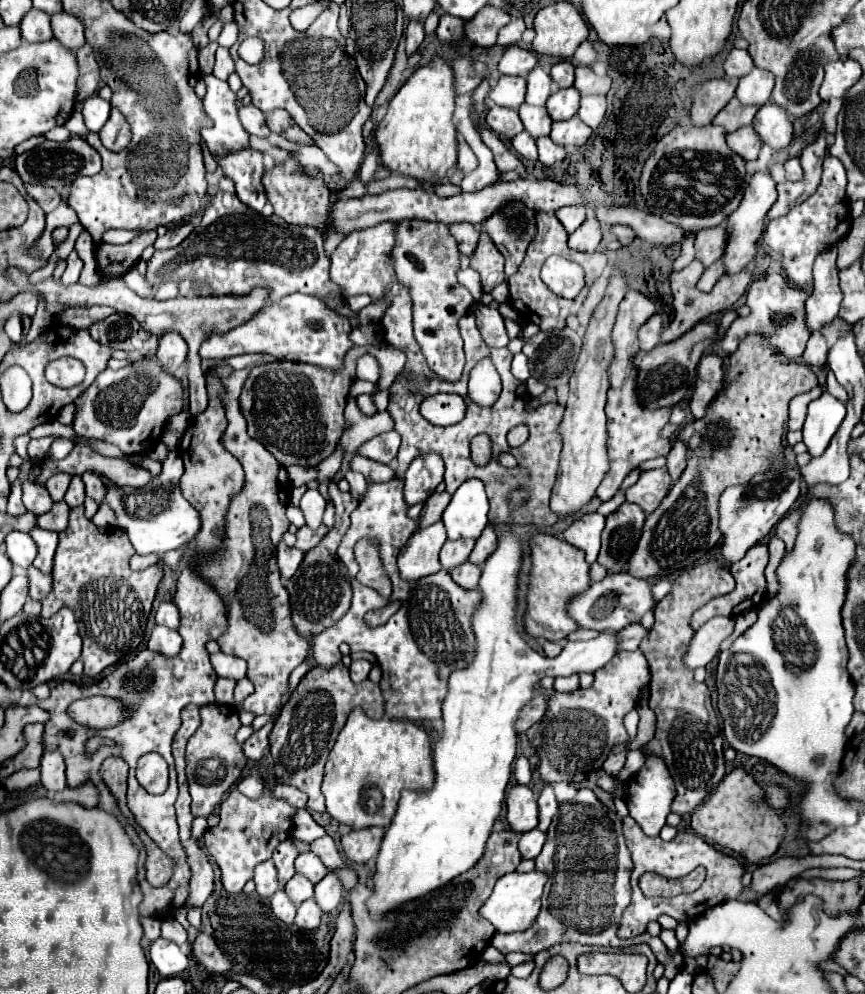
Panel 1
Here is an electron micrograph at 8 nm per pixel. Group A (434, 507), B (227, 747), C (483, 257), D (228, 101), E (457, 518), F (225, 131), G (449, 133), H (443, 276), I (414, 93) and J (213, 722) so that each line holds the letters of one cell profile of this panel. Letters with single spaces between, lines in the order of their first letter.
A
B J
C
D F
E
G I
H

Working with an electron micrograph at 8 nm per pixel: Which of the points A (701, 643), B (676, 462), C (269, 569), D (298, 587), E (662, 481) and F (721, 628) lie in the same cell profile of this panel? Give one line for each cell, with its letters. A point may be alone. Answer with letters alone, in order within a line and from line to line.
A F
B
C
D
E

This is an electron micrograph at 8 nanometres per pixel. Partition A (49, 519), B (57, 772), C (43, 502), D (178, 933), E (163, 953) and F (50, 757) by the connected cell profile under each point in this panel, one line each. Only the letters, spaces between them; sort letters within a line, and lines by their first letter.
A
B F
C
D
E

